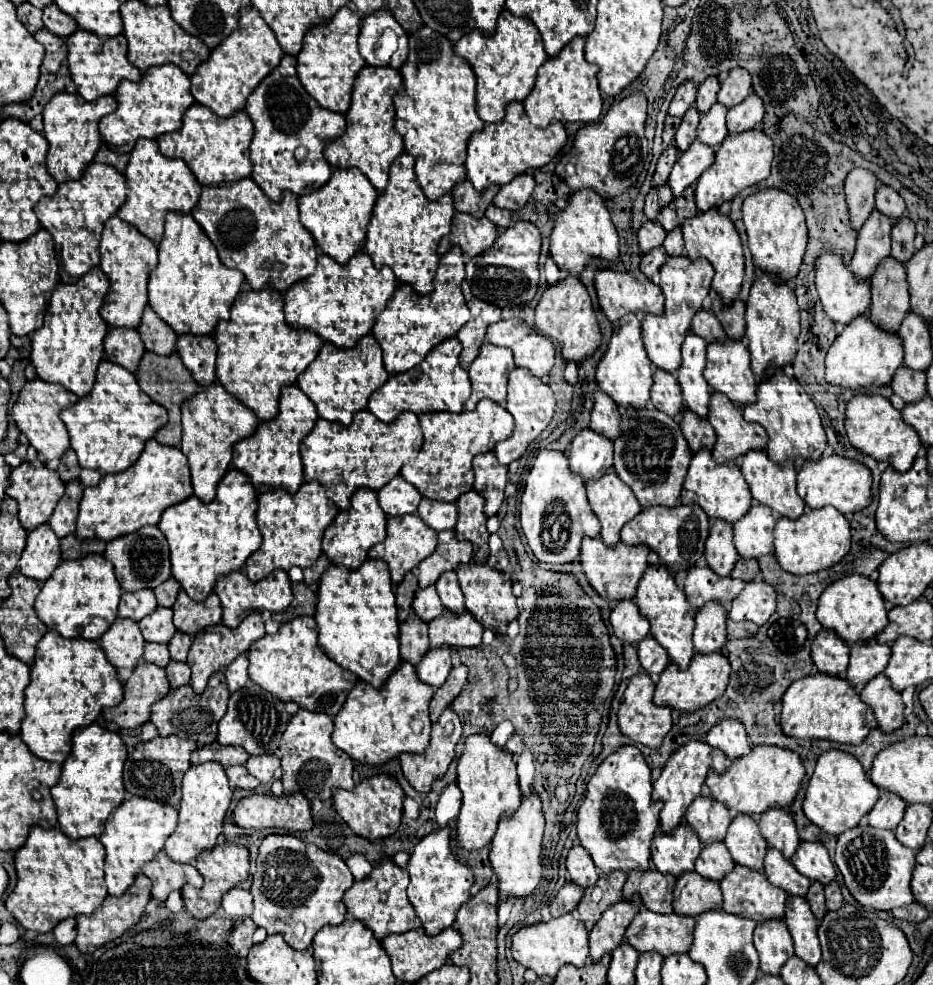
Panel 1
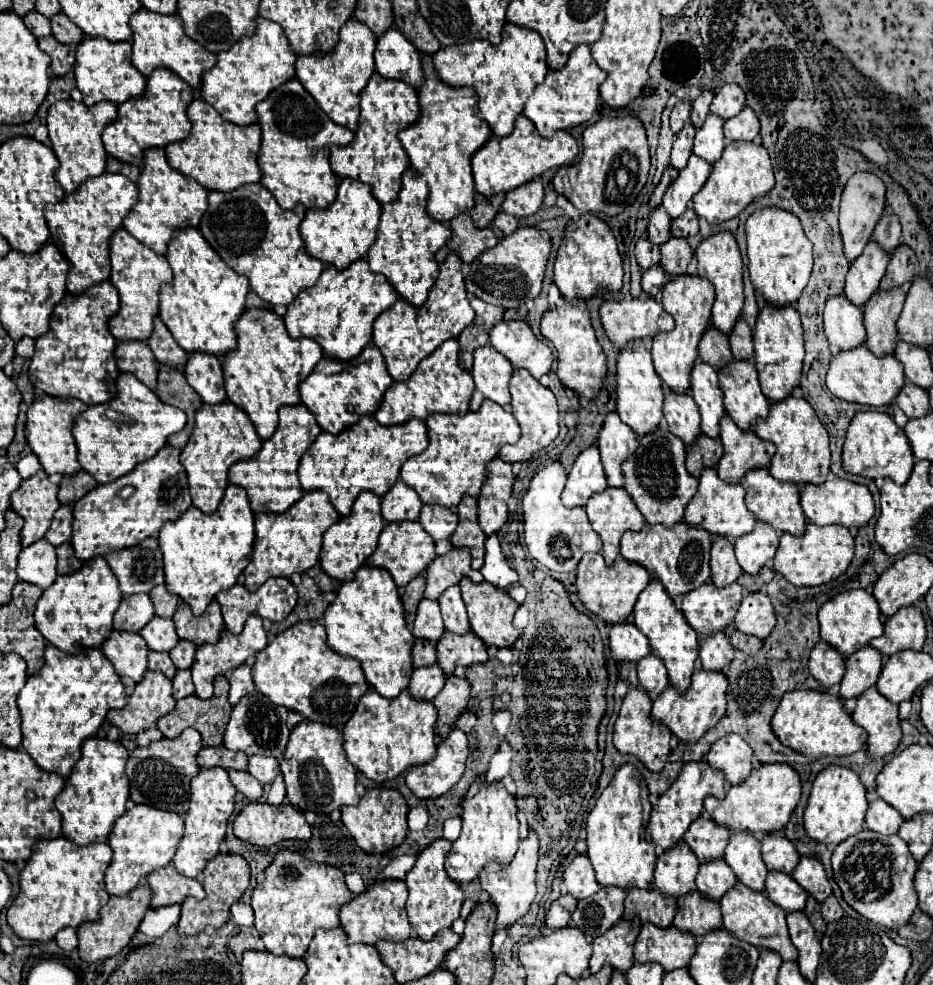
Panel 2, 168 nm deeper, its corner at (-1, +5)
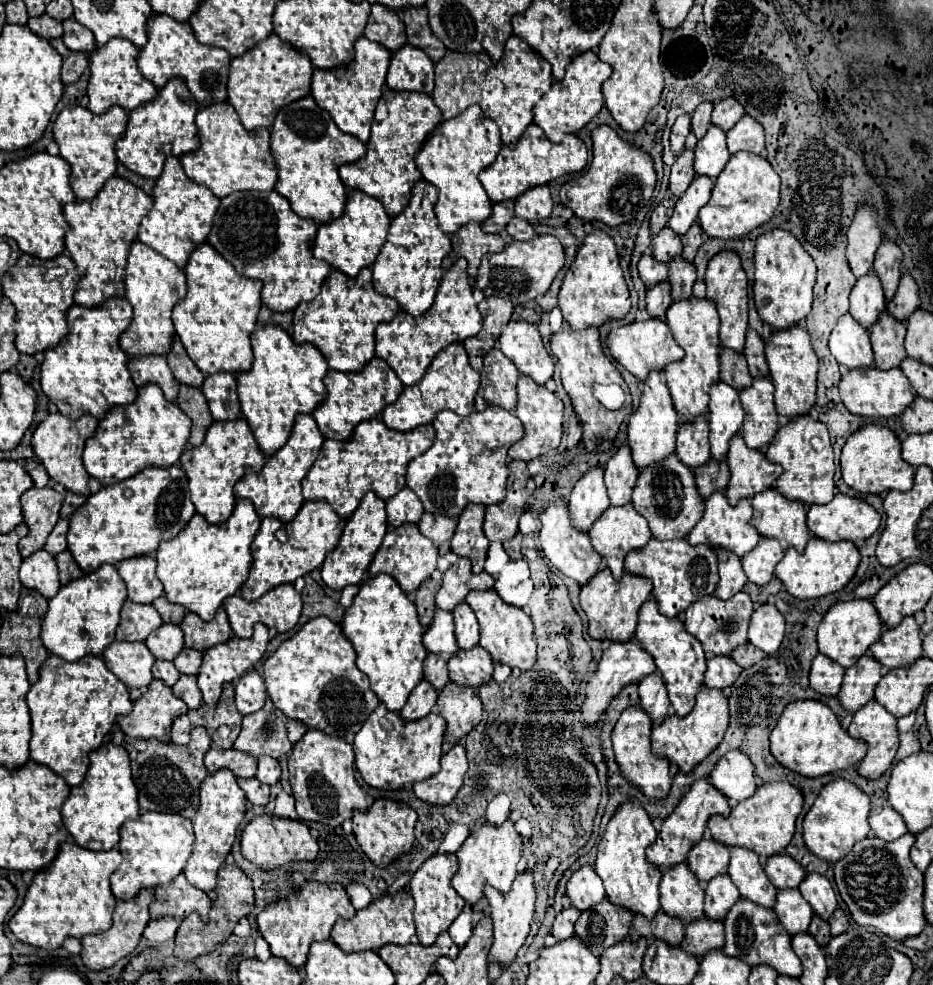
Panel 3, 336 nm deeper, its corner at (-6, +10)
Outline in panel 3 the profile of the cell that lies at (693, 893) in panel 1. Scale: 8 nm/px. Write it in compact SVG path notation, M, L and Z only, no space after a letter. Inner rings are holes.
M703 916L701 920L697 920L697 924L685 926L685 938L681 942L681 948L685 952L701 958L707 954L709 948L721 948L723 944L725 944L723 922L709 920L707 916Z

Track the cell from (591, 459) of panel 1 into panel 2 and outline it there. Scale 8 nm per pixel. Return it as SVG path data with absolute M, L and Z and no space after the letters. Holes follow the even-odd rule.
M588 447L582 451L572 465L562 493L562 503L566 507L586 507L588 499L606 489L604 469L600 461L598 447Z

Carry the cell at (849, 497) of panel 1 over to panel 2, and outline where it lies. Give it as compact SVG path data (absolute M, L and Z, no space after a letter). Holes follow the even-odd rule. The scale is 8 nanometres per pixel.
M830 475L828 481L824 485L820 485L820 489L816 489L814 485L806 485L800 495L800 505L802 505L804 515L810 523L814 523L814 525L842 525L846 529L864 527L874 517L874 511L876 511L874 499L866 485L852 483L852 481L840 479L836 475Z

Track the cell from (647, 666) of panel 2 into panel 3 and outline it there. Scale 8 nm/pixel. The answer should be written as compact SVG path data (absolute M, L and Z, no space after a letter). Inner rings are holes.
M653 672L653 676L645 676L645 680L641 680L639 698L641 698L641 708L651 716L653 726L657 726L669 714L671 704L659 672Z

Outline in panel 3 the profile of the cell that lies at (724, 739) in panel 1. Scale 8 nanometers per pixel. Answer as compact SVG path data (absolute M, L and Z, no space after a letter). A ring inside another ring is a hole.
M737 748L721 756L709 776L709 782L719 788L733 804L749 798L757 788L753 762Z

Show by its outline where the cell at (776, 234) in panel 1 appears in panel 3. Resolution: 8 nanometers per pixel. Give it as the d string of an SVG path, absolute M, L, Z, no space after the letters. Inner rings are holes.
M783 228L763 232L755 244L753 284L753 298L759 316L777 330L801 322L811 310L815 274L817 266L813 264L813 258L805 252L805 248L801 248L801 242L793 236L793 232L785 232Z

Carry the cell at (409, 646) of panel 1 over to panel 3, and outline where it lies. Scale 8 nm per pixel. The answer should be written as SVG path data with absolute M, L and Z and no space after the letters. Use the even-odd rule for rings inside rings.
M427 654L427 660L425 660L425 680L429 680L437 690L441 690L447 682L449 682L449 672L447 672L447 662L441 658L441 656L433 656L433 654Z

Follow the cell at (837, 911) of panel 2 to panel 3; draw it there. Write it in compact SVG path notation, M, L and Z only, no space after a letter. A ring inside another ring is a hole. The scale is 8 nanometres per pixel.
M837 908L837 912L829 918L829 924L831 924L831 934L837 936L837 934L843 934L847 928L849 928L849 922L847 922L847 916L841 908Z

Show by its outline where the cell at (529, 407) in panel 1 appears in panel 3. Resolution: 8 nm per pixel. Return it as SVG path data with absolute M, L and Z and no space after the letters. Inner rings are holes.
M519 376L517 396L519 396L519 402L517 402L515 414L525 426L525 436L509 448L509 458L529 462L559 446L561 432L563 432L563 402L555 392L549 392L545 386L537 384L535 380L529 380L529 376Z

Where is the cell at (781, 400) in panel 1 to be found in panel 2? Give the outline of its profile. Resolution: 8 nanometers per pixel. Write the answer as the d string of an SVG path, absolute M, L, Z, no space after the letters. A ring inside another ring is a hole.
M788 397L770 407L770 415L766 419L758 419L754 433L776 445L776 455L770 465L770 475L778 481L790 481L796 485L822 485L830 473L830 447L828 447L828 431L818 421L814 409L808 401Z

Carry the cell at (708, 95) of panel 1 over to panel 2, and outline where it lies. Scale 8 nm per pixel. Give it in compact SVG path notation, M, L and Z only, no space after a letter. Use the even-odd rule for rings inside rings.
M704 91L704 93L692 103L692 115L690 115L690 121L692 121L692 125L694 125L696 129L704 125L706 117L708 117L710 101L712 101L712 93L710 93L710 91Z

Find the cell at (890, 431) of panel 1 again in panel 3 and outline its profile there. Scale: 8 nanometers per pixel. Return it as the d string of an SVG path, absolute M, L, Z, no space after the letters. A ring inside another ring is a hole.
M865 424L847 438L841 454L841 472L845 484L869 494L881 494L887 490L907 492L911 490L915 476L915 468L905 464L901 456L901 440L889 426L883 424Z

